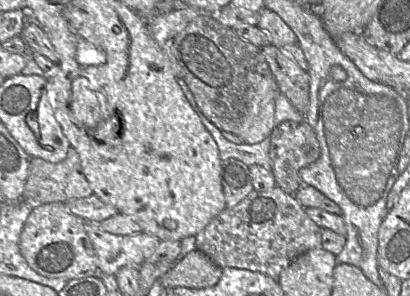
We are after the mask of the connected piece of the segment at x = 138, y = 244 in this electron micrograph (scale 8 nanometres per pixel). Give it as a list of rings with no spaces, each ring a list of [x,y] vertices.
[[[85,221],[84,224],[98,257],[99,273],[116,275],[124,266],[140,267],[160,242],[155,236],[144,232],[114,235],[102,230],[100,223]]]

